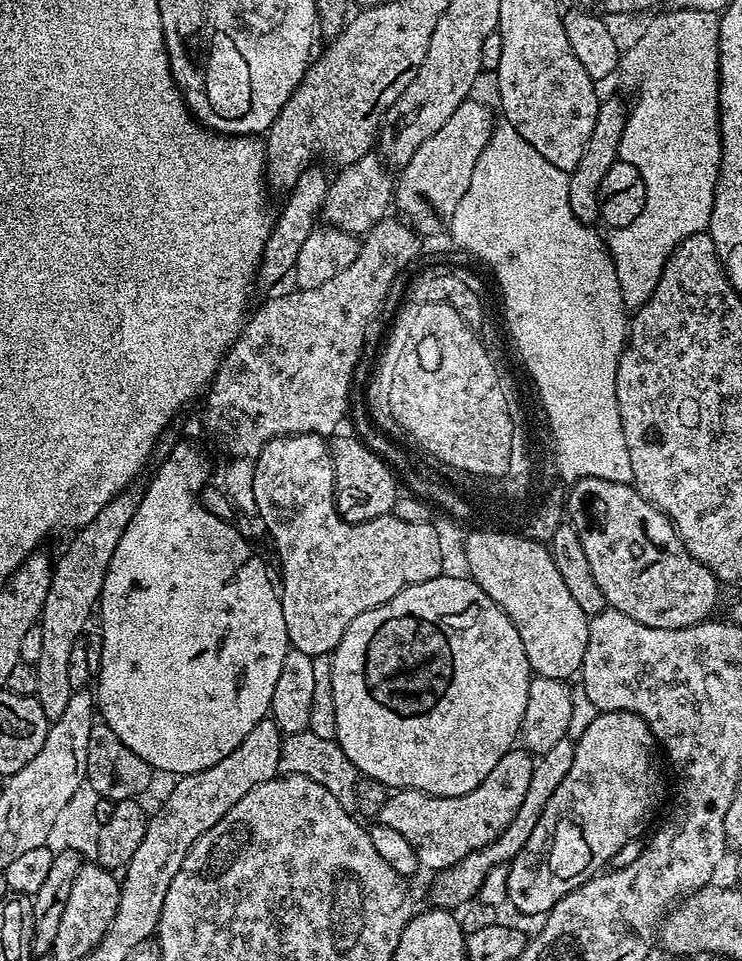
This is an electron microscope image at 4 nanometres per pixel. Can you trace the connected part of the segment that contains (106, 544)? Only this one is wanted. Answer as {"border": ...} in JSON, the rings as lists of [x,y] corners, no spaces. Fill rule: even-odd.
{"border":[[[125,490],[116,495],[98,512],[98,516],[94,518],[93,522],[88,523],[86,527],[77,529],[73,540],[65,546],[64,553],[60,557],[58,555],[55,557],[50,590],[46,594],[44,609],[38,621],[42,630],[42,654],[39,655],[39,659],[34,665],[38,674],[38,690],[35,697],[42,706],[42,710],[46,710],[49,721],[56,720],[58,714],[62,714],[62,710],[66,710],[67,704],[70,703],[74,691],[70,682],[70,650],[74,646],[74,642],[78,642],[85,635],[84,623],[91,616],[93,619],[94,613],[97,611],[102,582],[106,578],[110,558],[114,558],[114,550],[118,546],[118,541],[125,532],[126,526],[130,524],[139,504],[139,495],[134,493],[135,491]]]}

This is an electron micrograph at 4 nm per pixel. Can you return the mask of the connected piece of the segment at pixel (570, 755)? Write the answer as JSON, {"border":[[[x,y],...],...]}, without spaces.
{"border":[[[565,738],[562,742],[557,742],[550,750],[539,753],[535,757],[530,774],[530,786],[526,790],[526,798],[522,798],[522,806],[518,806],[518,814],[510,818],[510,826],[498,834],[494,842],[482,846],[478,850],[471,852],[449,868],[439,869],[432,880],[432,885],[428,888],[427,903],[433,908],[447,908],[455,910],[461,908],[463,904],[469,904],[477,899],[480,887],[486,879],[486,874],[500,864],[507,865],[526,846],[526,838],[530,838],[534,826],[538,826],[538,818],[542,818],[542,810],[546,810],[546,802],[550,802],[550,797],[558,786],[562,786],[562,778],[570,774],[570,766],[574,766],[575,743],[571,739]]]}

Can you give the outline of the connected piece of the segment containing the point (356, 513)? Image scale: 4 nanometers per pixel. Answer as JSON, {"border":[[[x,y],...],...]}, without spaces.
{"border":[[[335,435],[329,443],[335,466],[337,514],[351,524],[389,515],[398,495],[396,480],[392,477],[393,469],[355,435],[340,435]]]}

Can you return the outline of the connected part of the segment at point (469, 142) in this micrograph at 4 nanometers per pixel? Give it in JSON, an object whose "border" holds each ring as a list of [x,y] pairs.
{"border":[[[476,98],[464,100],[458,110],[414,150],[414,158],[399,169],[394,184],[394,204],[400,207],[399,215],[421,237],[432,236],[443,228],[445,231],[458,202],[462,202],[462,194],[466,194],[466,186],[470,186],[470,174],[474,174],[482,150],[486,150],[486,142],[490,142],[493,127],[492,112],[486,105],[479,104]]]}

